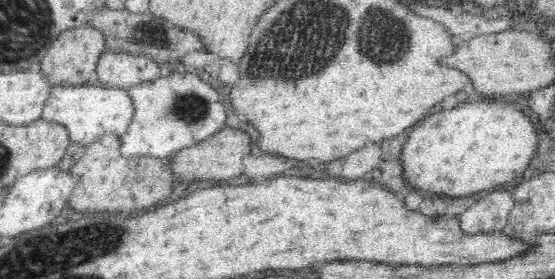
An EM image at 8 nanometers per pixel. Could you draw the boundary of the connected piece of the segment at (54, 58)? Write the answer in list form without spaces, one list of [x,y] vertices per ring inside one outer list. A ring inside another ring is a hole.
[[[84,22],[60,31],[48,49],[42,51],[40,65],[43,72],[51,77],[54,86],[83,84],[97,77],[100,56],[106,49],[106,30],[94,27],[94,23]]]

